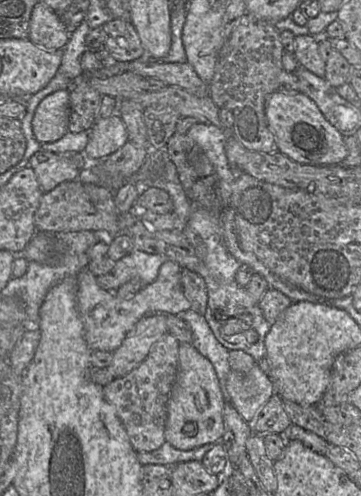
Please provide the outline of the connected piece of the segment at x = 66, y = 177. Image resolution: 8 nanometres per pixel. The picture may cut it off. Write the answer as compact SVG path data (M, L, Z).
M43 150L29 160L29 167L37 175L43 193L48 193L63 182L75 181L81 172L71 159Z

